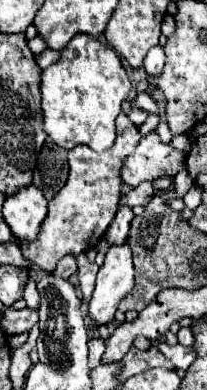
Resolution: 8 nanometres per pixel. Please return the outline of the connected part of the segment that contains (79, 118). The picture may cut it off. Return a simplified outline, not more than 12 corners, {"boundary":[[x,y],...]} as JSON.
{"boundary":[[75,35],[41,73],[43,129],[105,151],[131,81]]}

